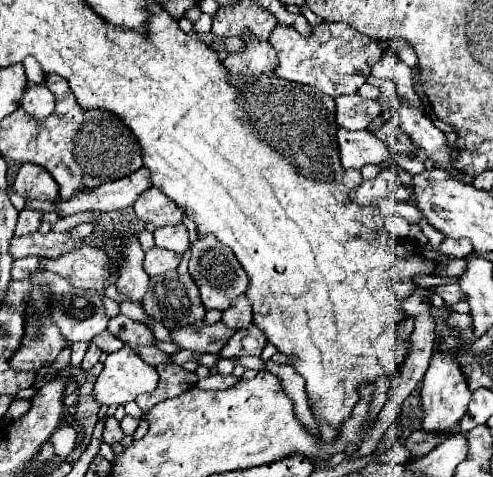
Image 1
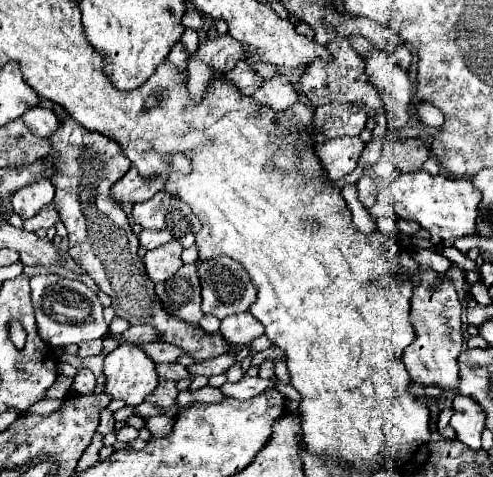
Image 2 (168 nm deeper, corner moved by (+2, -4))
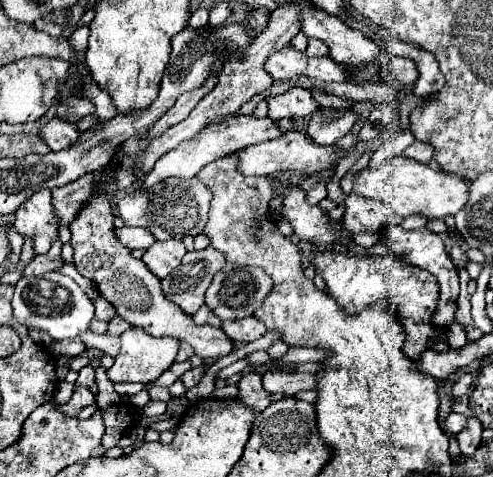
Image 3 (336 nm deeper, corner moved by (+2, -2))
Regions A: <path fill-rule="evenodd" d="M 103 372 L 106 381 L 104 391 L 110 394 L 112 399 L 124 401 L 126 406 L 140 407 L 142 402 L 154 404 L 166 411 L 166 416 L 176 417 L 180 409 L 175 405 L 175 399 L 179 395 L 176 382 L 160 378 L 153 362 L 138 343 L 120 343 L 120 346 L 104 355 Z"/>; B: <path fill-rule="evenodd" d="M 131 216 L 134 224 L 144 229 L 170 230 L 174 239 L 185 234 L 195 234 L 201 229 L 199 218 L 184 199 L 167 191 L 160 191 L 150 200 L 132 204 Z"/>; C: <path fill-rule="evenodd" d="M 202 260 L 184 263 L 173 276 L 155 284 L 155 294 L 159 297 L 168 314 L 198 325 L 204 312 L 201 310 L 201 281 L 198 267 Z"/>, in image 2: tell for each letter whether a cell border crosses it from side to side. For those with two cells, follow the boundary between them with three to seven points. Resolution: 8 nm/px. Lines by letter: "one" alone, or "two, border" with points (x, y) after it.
A: two, border (159, 376), (155, 387), (144, 398), (144, 401)
B: one
C: one

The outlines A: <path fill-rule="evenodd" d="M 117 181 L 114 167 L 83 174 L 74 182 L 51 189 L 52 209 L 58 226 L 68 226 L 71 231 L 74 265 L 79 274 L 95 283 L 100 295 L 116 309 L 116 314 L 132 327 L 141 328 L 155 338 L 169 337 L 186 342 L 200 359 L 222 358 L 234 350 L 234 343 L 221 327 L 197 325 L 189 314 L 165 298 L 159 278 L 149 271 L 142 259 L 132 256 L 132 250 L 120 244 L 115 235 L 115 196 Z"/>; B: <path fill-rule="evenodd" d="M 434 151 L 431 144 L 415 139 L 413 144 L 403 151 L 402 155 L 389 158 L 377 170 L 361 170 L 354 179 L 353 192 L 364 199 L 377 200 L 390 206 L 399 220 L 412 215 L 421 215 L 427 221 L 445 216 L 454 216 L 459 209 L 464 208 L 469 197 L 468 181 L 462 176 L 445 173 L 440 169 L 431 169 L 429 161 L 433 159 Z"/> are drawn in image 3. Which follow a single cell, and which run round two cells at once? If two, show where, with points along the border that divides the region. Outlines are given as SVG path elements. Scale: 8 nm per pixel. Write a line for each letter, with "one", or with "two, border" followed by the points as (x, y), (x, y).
A: two, border (93, 174), (95, 190), (78, 209), (68, 227)
B: two, border (402, 155), (415, 159), (427, 164)

